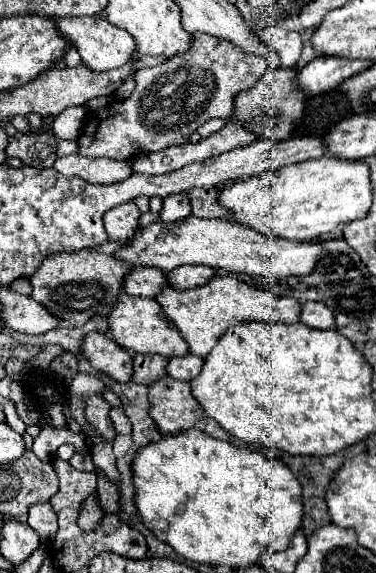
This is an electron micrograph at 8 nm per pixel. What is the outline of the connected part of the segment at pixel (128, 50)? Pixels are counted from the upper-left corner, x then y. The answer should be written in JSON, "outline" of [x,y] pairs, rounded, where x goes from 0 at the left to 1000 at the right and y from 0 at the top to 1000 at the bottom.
{"outline":[[[269,28],[152,31],[152,45],[157,45],[157,56],[173,59],[173,66],[184,66],[184,73],[210,87],[221,112],[247,126],[285,126],[295,119],[316,119],[316,115],[348,108],[348,101],[364,91],[364,80],[354,73],[348,59],[301,45],[290,35],[279,35]]]}

